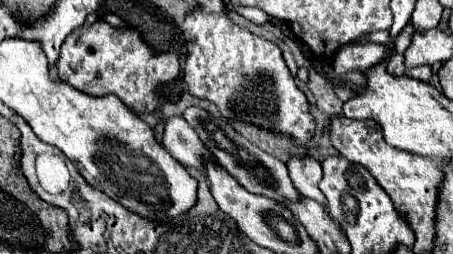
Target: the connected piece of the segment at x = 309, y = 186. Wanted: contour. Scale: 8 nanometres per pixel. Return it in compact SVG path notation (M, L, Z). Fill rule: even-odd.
M306 156L306 158L292 158L288 162L288 170L290 170L290 178L292 178L296 190L304 198L316 200L326 208L326 196L318 188L318 182L322 178L322 166L316 160L312 160L310 156Z

